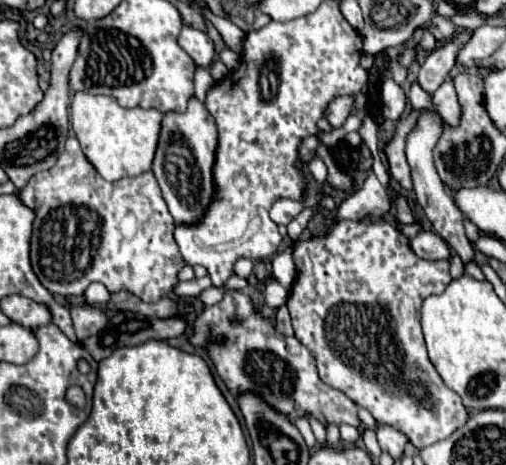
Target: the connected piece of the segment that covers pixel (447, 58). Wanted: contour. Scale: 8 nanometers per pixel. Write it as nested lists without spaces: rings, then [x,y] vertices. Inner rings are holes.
[[[466,30],[464,36],[456,36],[456,40],[452,40],[452,44],[444,44],[440,48],[436,48],[434,52],[430,52],[430,56],[426,58],[426,62],[422,64],[420,72],[418,72],[418,84],[432,96],[440,84],[454,72],[454,60],[456,60],[456,48],[460,48],[460,44],[464,44],[464,40],[468,40],[468,36],[472,34],[472,30]]]

